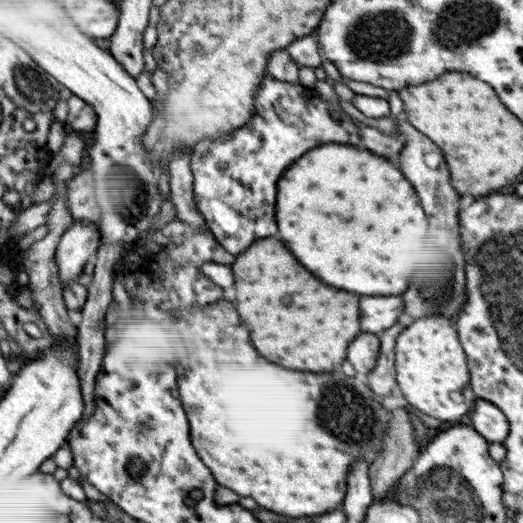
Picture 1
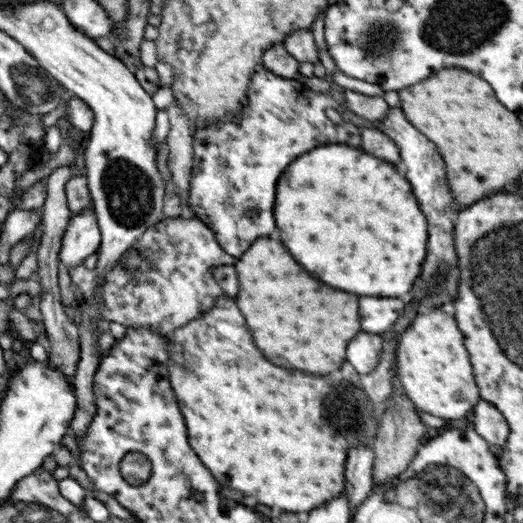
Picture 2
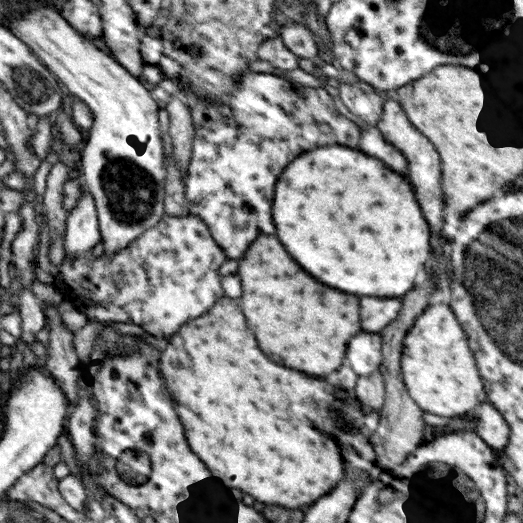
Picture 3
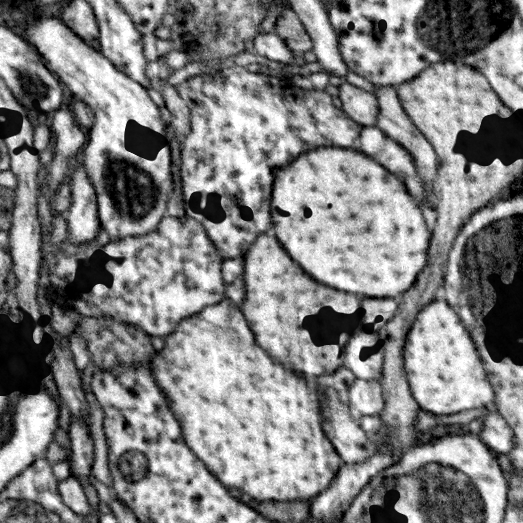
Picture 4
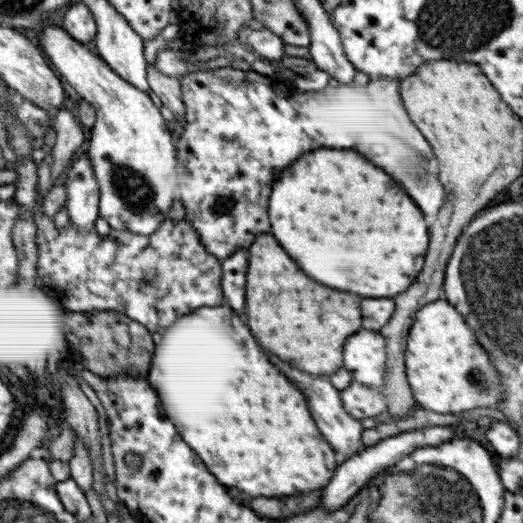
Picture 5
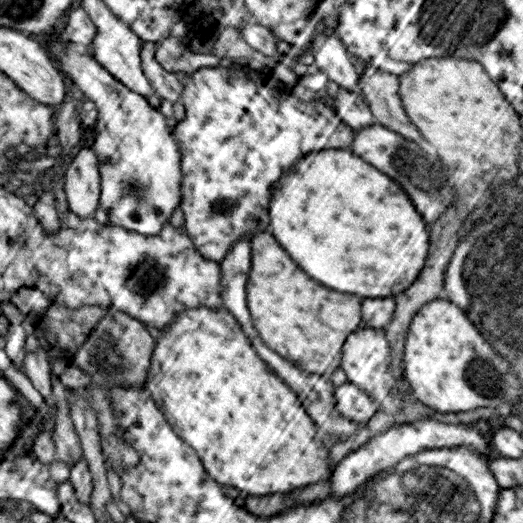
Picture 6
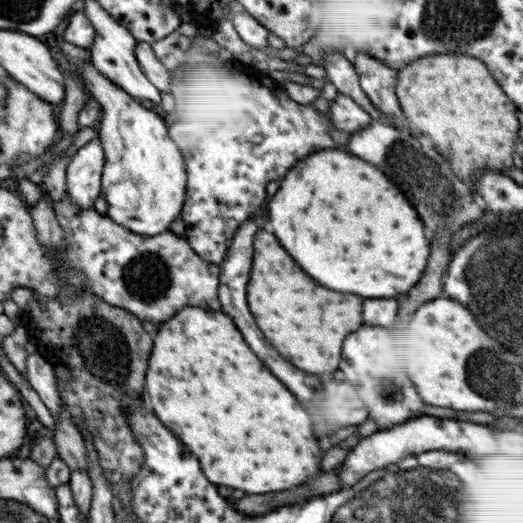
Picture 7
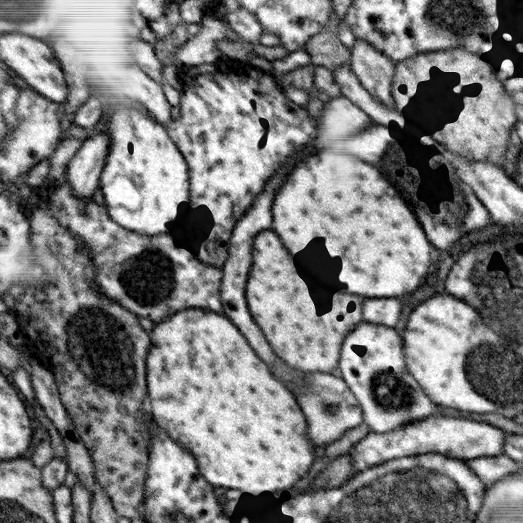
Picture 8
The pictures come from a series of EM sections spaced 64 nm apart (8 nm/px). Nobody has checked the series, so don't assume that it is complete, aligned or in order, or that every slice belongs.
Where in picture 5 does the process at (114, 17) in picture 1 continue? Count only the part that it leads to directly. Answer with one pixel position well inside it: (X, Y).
(79, 23)

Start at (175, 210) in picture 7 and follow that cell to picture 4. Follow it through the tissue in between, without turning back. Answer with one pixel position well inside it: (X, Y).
(129, 159)

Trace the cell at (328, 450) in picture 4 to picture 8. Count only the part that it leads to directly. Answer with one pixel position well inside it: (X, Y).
(207, 389)

